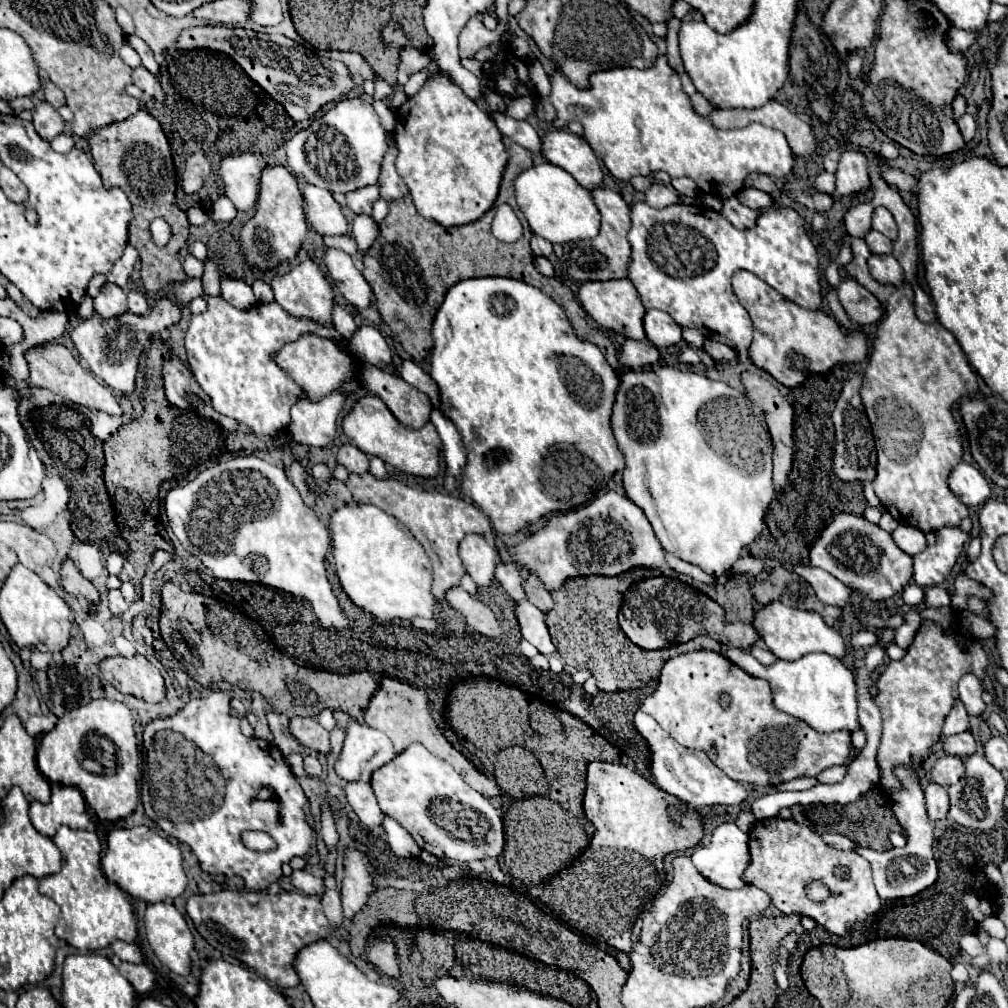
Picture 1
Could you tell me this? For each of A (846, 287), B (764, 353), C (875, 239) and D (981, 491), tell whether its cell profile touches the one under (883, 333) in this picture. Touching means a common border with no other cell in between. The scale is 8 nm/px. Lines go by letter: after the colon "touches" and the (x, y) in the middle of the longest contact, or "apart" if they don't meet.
A: touches (871, 293)
B: touches (868, 352)
C: touches (867, 245)
D: touches (953, 490)

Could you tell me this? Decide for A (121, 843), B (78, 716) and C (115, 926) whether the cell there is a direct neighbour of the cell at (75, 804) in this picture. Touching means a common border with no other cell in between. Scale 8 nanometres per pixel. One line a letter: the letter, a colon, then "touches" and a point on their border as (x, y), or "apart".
A: apart
B: touches (77, 789)
C: touches (68, 827)

